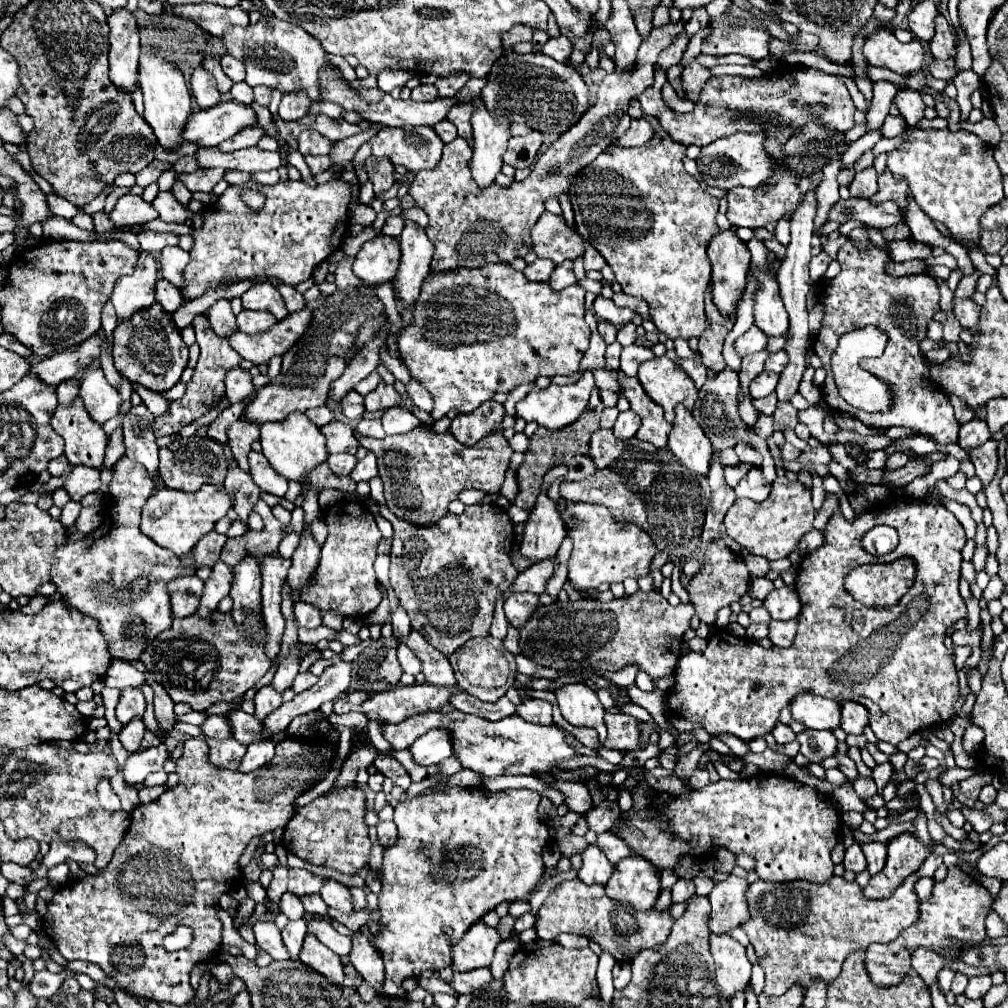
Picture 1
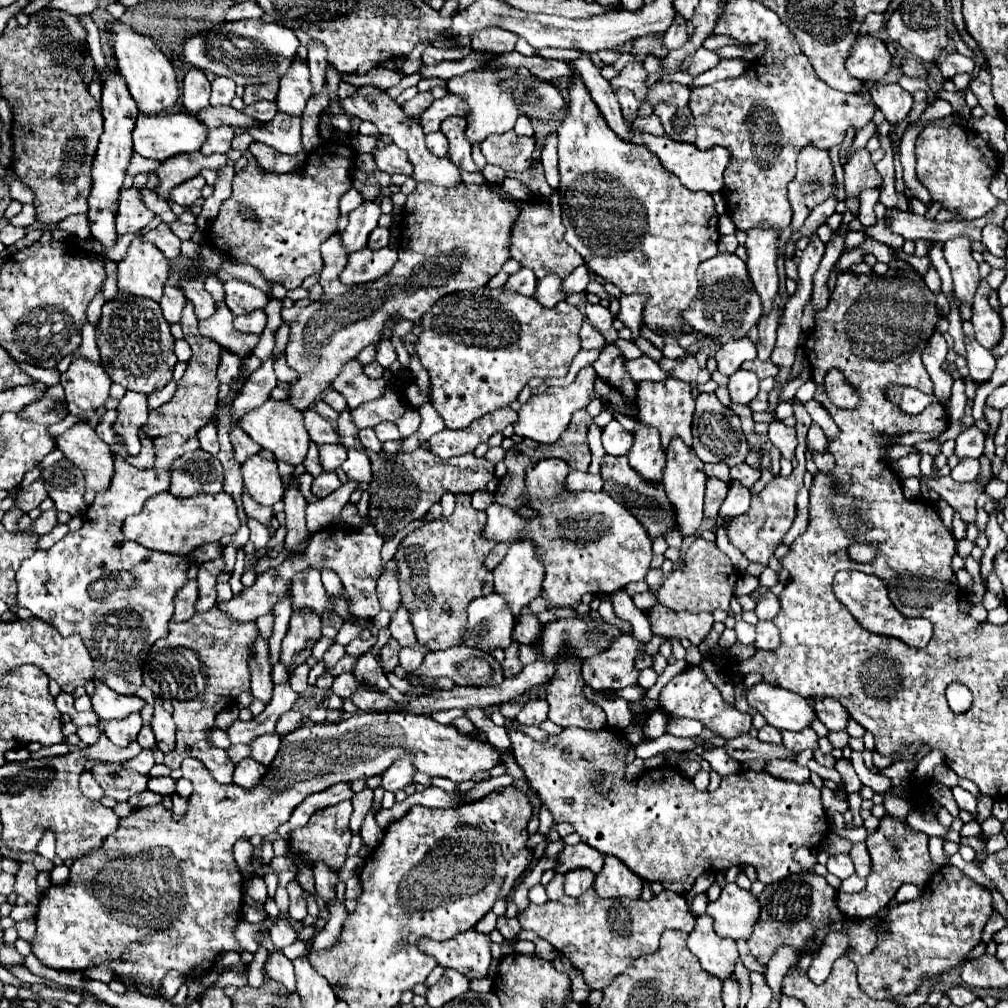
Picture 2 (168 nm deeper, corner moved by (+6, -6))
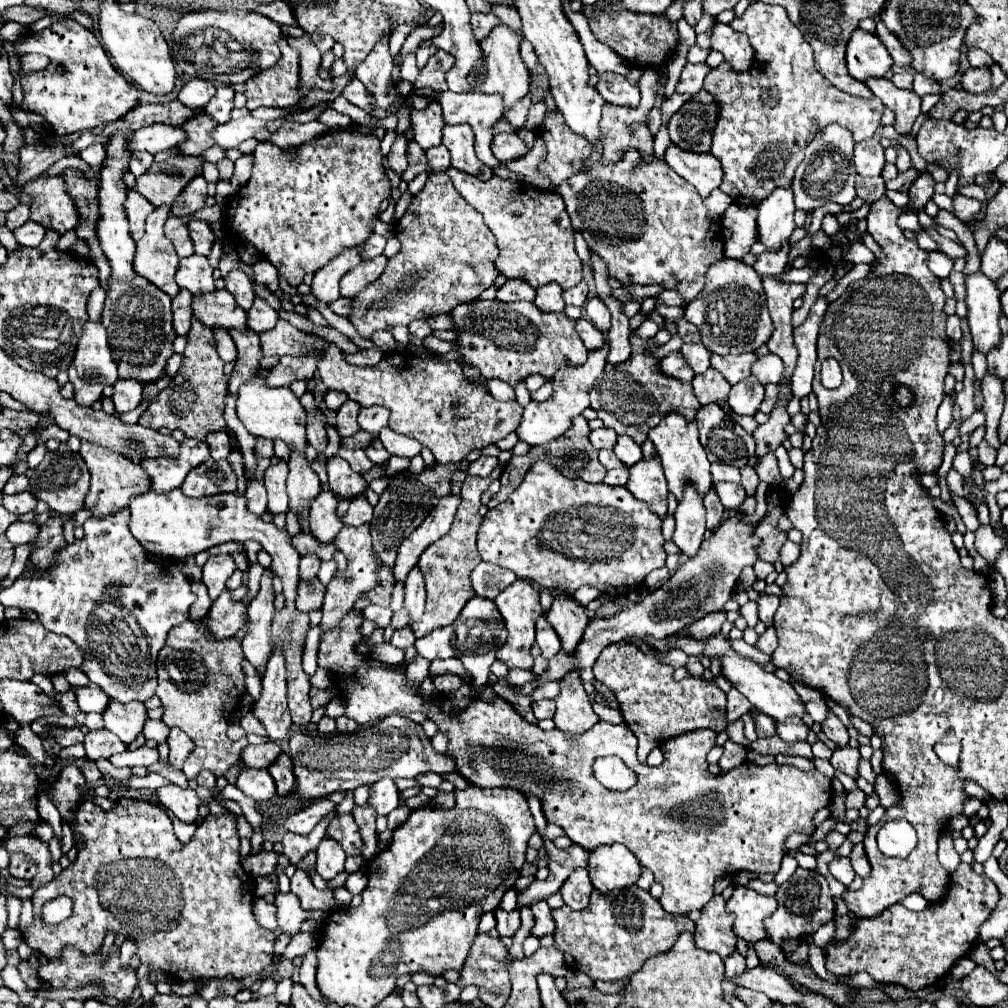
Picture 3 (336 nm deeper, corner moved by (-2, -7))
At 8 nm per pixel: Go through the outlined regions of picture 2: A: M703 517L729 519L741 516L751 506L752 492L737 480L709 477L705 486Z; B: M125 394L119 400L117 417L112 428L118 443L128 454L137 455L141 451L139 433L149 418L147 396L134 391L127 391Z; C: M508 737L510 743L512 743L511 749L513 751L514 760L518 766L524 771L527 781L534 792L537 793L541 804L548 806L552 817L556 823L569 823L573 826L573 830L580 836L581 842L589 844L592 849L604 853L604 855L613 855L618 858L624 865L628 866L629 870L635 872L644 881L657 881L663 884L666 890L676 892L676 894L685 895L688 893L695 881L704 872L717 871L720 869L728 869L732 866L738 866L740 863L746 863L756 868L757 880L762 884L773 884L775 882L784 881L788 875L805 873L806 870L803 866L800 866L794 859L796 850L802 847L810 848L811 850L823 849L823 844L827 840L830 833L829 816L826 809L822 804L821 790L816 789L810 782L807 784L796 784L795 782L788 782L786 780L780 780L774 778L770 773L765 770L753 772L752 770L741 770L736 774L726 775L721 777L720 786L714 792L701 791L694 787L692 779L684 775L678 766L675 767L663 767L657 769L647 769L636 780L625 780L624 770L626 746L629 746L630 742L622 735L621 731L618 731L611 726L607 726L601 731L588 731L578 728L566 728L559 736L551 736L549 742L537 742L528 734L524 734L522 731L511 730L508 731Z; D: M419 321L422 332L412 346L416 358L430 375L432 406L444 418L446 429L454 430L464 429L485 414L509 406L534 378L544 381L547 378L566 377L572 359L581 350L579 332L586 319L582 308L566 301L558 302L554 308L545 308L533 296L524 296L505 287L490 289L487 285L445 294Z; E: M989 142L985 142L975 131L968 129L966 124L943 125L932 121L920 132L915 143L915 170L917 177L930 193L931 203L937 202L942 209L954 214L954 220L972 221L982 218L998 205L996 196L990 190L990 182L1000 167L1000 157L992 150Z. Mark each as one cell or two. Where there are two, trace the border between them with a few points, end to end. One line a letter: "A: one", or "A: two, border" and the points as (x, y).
A: two, border (730, 480), (727, 492), (718, 509), (719, 515)
B: one
C: one
D: one
E: one

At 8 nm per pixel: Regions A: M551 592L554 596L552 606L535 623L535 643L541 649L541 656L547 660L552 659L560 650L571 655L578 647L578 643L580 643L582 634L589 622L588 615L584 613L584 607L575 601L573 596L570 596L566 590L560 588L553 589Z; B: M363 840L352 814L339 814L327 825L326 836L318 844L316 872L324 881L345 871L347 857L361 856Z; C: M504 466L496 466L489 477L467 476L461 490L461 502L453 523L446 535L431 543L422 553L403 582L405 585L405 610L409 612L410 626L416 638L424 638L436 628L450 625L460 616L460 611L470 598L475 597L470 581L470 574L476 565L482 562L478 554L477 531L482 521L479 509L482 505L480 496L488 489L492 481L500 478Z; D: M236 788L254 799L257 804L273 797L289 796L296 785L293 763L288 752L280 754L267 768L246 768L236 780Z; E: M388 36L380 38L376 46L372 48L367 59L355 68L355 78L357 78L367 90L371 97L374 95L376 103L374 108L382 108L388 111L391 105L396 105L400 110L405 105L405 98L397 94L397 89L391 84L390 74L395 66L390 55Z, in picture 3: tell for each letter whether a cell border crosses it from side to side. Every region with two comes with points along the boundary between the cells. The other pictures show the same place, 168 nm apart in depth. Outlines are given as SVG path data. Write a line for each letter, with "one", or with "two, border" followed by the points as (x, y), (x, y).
A: two, border (545, 615), (545, 618), (557, 634), (562, 649)
B: two, border (326, 836), (333, 838), (339, 844), (346, 857)
C: two, border (418, 564), (419, 571), (423, 576), (426, 596), (423, 612), (410, 624)
D: two, border (267, 768), (273, 779), (276, 795)
E: one

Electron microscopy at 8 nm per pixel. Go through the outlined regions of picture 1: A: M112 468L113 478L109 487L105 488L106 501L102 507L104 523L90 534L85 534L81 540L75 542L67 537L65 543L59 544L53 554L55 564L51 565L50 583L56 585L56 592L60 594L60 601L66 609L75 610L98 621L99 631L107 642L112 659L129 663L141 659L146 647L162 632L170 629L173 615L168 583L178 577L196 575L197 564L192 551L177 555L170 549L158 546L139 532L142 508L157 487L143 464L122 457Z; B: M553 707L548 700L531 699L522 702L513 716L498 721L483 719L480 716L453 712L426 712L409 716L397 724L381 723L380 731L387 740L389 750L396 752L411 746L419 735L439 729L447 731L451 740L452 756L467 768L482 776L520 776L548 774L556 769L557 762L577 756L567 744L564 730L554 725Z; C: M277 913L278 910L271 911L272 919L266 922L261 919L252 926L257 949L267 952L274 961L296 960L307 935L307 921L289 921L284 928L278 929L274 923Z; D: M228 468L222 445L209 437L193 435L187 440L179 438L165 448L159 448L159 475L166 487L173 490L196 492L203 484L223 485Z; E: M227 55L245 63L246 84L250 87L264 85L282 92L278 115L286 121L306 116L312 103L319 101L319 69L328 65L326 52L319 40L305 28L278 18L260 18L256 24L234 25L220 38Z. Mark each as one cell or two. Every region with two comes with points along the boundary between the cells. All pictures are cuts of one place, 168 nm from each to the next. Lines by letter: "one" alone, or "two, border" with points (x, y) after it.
A: one
B: two, border (515, 714), (531, 723), (553, 723)
C: two, border (281, 929), (281, 939), (291, 958)
D: one
E: two, border (283, 93), (286, 91), (303, 91), (313, 101)

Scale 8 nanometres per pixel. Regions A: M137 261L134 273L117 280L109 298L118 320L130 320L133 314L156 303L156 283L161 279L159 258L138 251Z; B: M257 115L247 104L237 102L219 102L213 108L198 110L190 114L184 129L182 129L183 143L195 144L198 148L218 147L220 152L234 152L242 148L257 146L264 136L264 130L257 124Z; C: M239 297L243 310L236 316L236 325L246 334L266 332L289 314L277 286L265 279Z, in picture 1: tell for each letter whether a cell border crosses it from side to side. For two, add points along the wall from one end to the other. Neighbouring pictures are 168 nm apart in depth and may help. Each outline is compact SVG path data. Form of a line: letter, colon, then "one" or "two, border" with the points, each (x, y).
A: one
B: two, border (254, 126), (243, 127), (224, 139), (218, 146)
C: two, border (243, 309), (267, 309), (276, 321)

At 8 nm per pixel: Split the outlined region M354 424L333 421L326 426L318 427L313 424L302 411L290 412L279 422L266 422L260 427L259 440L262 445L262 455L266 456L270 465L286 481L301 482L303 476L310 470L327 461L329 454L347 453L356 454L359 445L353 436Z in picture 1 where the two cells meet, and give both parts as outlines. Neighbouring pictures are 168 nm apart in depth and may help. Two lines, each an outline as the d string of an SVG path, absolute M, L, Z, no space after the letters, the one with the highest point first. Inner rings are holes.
M302 411L290 412L286 418L279 422L266 422L260 427L260 444L262 455L266 456L270 465L286 481L293 480L301 482L303 476L309 474L310 470L327 461L329 453L326 450L325 437L320 427L313 424Z
M333 421L326 426L321 426L320 430L325 437L326 450L329 454L347 453L356 454L359 445L353 436L354 424Z

